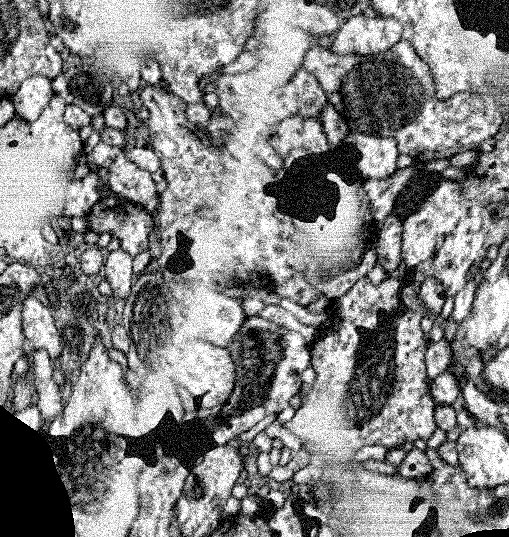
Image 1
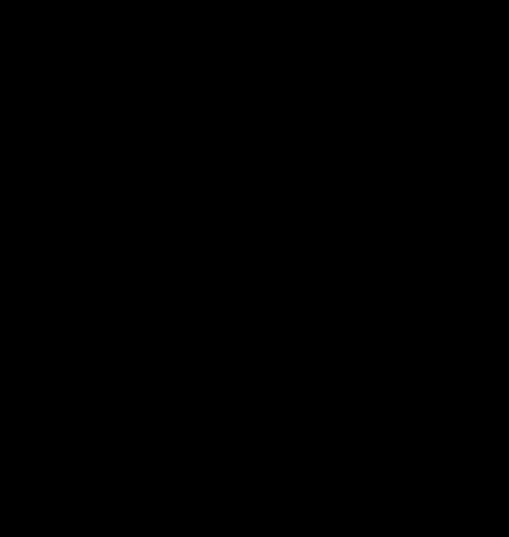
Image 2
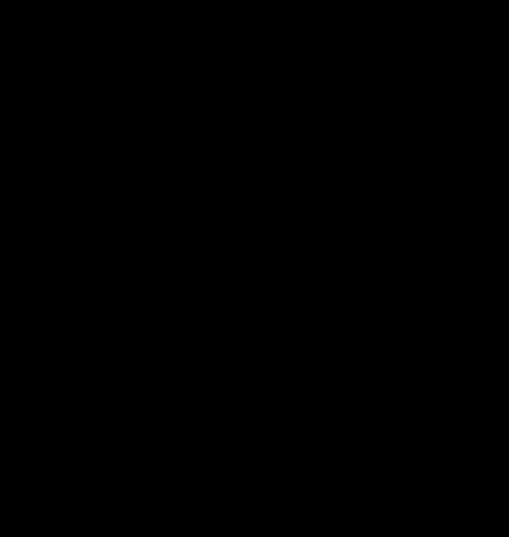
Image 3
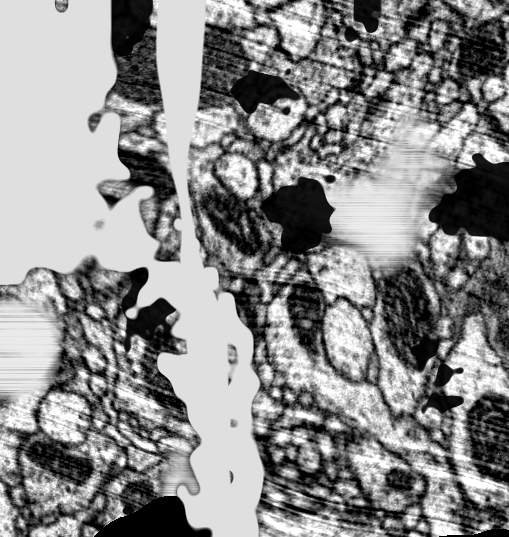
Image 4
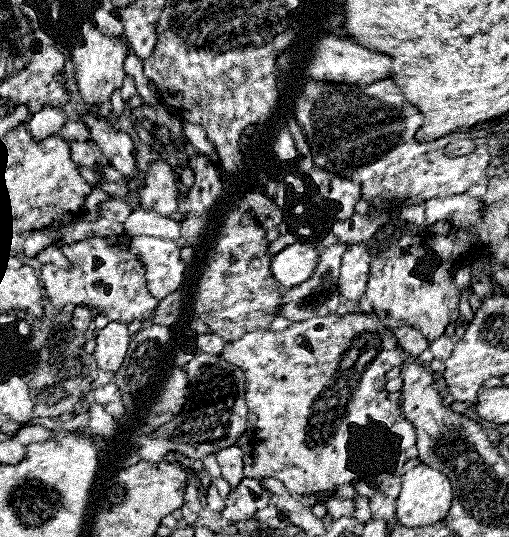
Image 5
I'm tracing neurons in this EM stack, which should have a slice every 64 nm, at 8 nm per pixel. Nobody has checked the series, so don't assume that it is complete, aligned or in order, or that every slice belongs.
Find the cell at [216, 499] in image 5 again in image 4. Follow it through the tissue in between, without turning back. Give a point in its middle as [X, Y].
[310, 461]

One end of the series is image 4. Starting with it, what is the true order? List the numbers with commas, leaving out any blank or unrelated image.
4, 1, 5

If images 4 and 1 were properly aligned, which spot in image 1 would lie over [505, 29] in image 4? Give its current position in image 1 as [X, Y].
[64, 59]

